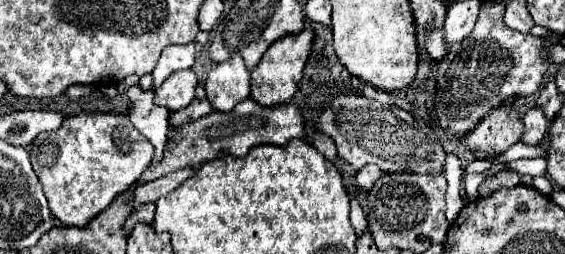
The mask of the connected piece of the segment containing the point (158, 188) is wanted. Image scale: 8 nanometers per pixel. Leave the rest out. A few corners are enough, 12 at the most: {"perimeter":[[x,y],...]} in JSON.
{"perimeter":[[178,169],[134,191],[132,207],[154,203],[174,191],[194,169]]}

